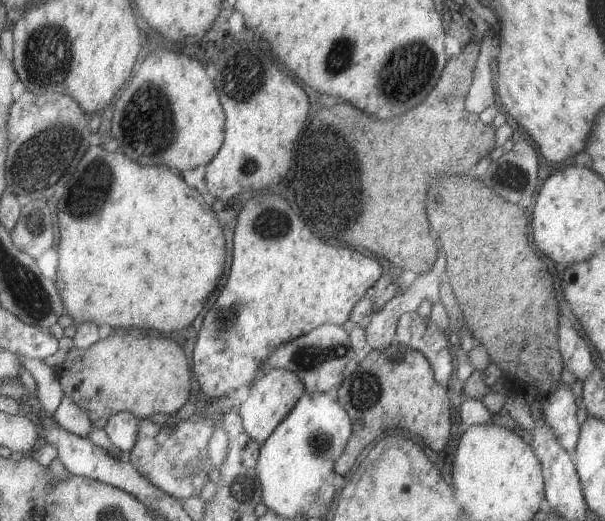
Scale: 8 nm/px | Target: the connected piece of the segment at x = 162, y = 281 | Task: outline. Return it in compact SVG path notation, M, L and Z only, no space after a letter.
M92 146L90 152L84 156L84 160L80 162L74 178L70 180L70 192L64 194L62 202L60 202L60 210L58 210L58 218L60 218L60 234L62 234L62 244L60 244L60 260L58 260L57 271L57 287L60 296L64 300L67 308L67 314L74 321L77 327L85 322L98 322L104 325L104 322L112 324L110 326L115 330L128 330L128 326L136 326L134 332L140 332L140 328L156 328L162 330L162 334L168 335L174 330L182 330L186 326L190 326L200 312L204 310L208 296L212 296L218 286L220 280L224 276L224 268L226 268L226 258L228 258L228 250L226 250L226 238L224 238L224 230L216 218L216 212L212 207L206 204L204 196L186 184L186 180L176 174L174 170L166 168L166 166L142 166L134 160L130 160L128 156L122 156L122 152L108 152L102 146Z

